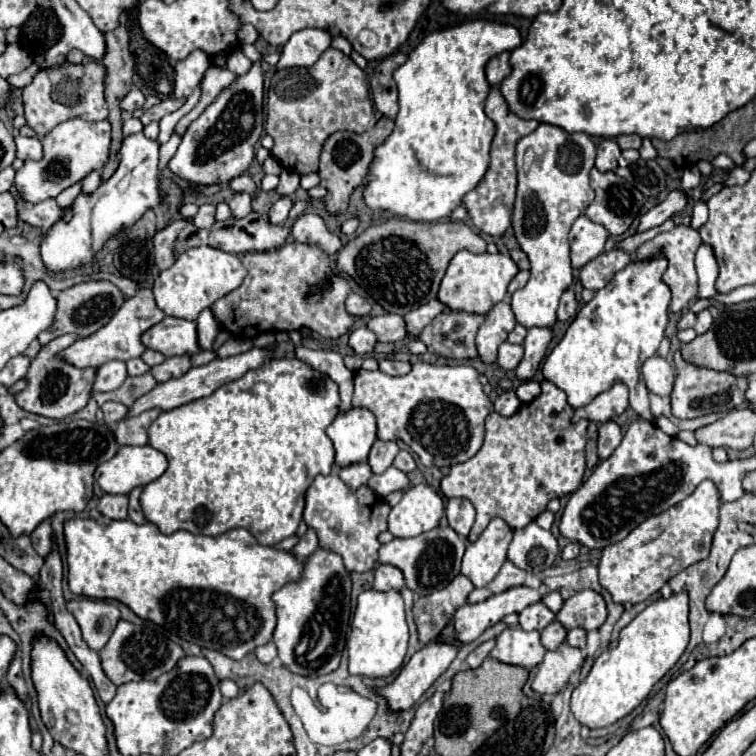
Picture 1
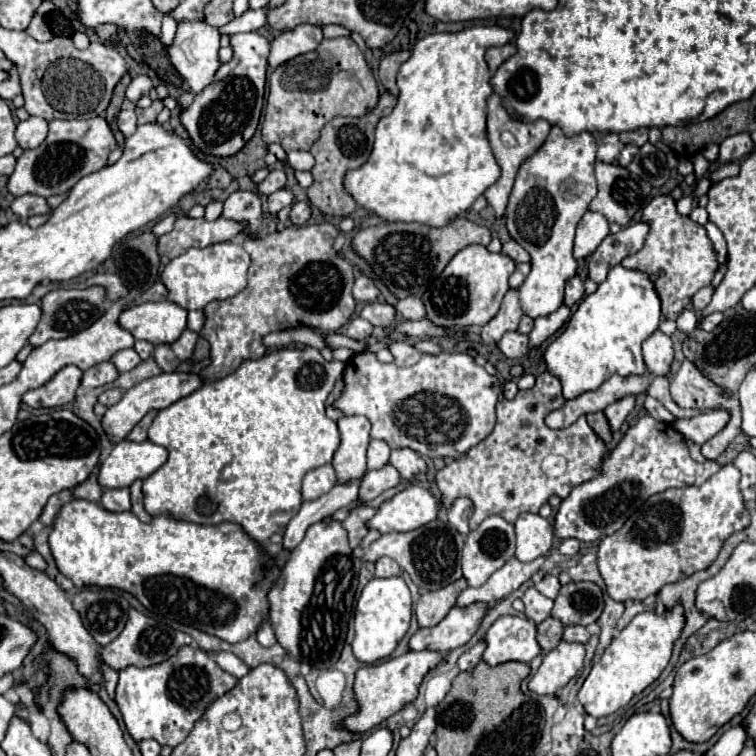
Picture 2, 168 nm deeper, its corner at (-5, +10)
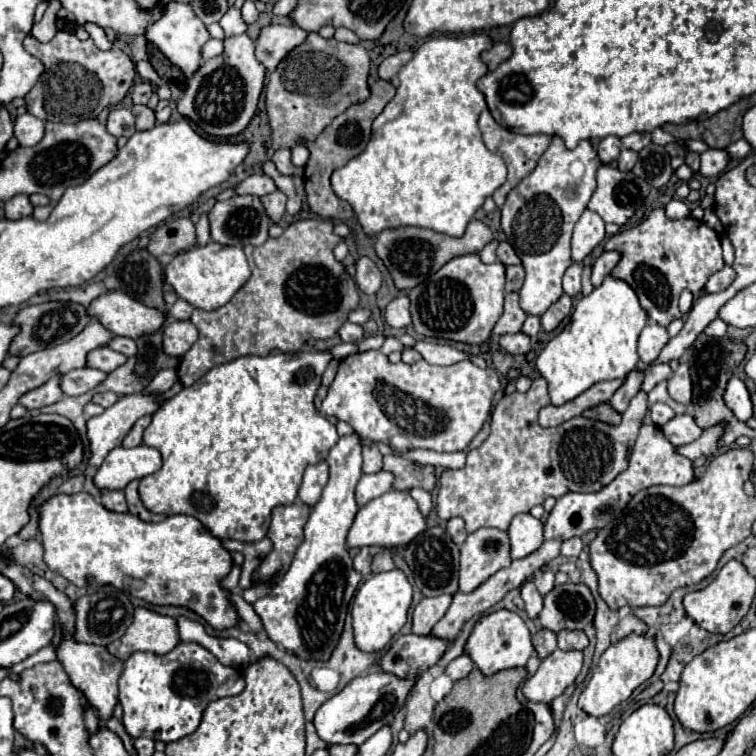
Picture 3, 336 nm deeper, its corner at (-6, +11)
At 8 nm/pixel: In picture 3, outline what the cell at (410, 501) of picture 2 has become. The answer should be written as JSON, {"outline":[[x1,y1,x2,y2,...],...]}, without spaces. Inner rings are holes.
{"outline":[[391,490,379,498,369,500,365,506,357,510,353,526,347,534,349,548,363,548,363,546,379,546,385,550,405,550,405,546,419,536,427,528,425,518,421,516,417,502,411,498,409,492]]}

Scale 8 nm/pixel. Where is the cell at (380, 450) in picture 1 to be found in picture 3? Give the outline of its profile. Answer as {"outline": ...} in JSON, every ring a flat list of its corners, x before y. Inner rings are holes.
{"outline":[[365,446,363,448,363,472,375,474,383,468,383,456,377,446]]}

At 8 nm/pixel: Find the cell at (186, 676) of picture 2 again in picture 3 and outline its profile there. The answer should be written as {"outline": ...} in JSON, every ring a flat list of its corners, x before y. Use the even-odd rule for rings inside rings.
{"outline":[[179,642,163,656,153,652,135,652,123,662,123,674,119,678,123,724,131,738,145,736,151,740,173,742,197,730,209,702,237,696,243,688,243,672,221,664,197,642]]}

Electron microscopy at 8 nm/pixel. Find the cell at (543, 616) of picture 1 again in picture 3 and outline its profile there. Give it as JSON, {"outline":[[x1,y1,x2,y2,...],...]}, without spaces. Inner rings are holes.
{"outline":[[527,580,523,586,521,586,521,598,525,602,525,612,531,620,537,618,537,614,543,610,543,596,537,592,535,584,531,580]]}

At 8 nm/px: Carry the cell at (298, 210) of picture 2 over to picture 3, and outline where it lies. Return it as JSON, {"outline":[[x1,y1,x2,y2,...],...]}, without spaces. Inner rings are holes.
{"outline":[[265,162,263,164,263,172,267,176,273,178,275,186,285,192,287,196,287,214,295,216,301,210,301,202,303,202,303,178,301,176,283,176,279,174,279,170,275,168,273,162]]}

